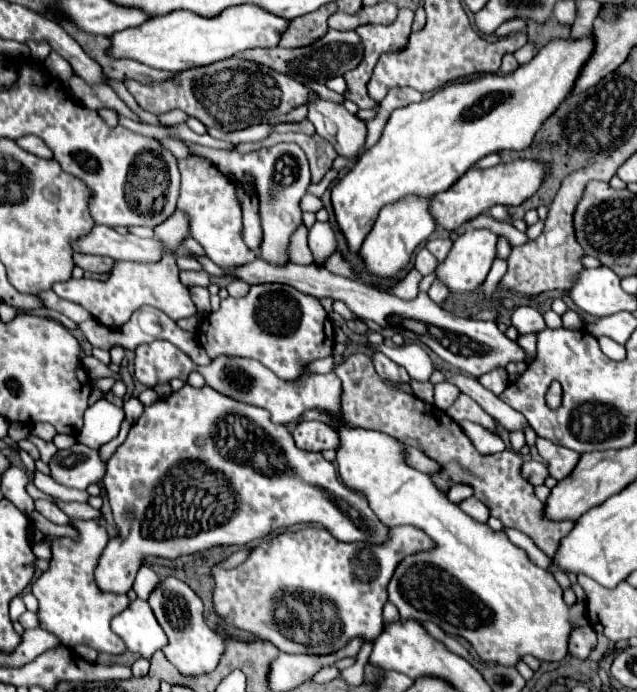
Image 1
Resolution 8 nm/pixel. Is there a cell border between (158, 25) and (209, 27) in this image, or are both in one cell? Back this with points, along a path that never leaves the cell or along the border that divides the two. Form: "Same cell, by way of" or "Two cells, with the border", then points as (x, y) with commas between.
Same cell, by way of (180, 31)

